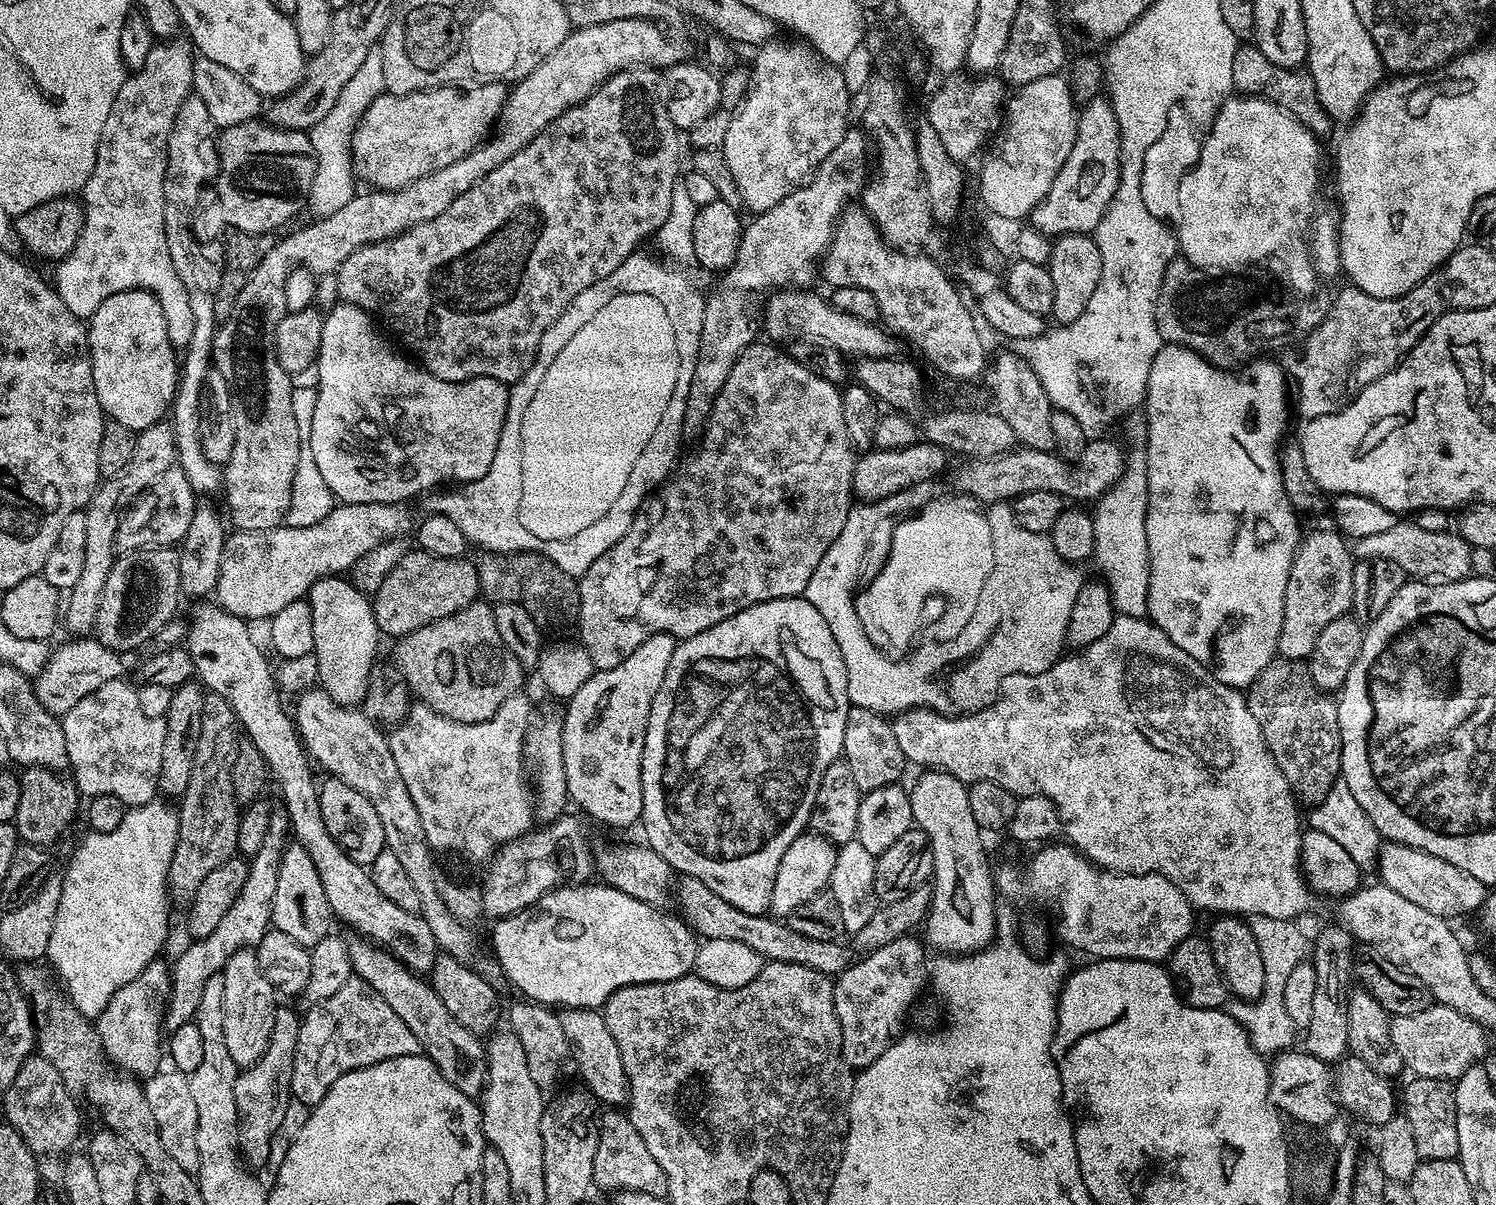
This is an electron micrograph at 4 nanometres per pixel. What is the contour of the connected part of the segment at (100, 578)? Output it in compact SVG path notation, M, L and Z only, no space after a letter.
M161 422L146 426L146 430L136 433L134 455L130 457L130 462L126 462L118 475L107 477L97 487L88 507L83 509L86 514L86 562L82 565L78 582L74 582L74 586L67 589L66 599L62 604L62 624L73 632L73 637L88 638L93 635L98 606L102 606L102 590L106 590L106 578L110 578L110 570L118 555L116 535L124 513L148 491L148 487L159 476L166 474L166 470L170 470L175 464L176 443L171 423Z

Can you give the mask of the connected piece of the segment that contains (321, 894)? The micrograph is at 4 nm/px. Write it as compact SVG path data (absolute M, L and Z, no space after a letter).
M289 843L282 854L282 866L278 866L272 927L282 930L282 934L290 934L294 942L311 950L315 944L322 942L322 938L330 935L332 924L332 907L326 898L326 890L322 890L322 878L318 878L318 870L314 870L314 862L310 862L310 854L306 854L300 844Z

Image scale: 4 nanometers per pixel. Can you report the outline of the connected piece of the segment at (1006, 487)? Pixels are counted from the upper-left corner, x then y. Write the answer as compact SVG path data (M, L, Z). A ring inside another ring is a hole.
M1105 438L1089 439L1079 460L1073 462L1056 452L1043 452L1017 446L1000 456L968 458L956 472L957 493L963 494L981 505L1011 502L1017 496L1034 490L1050 490L1072 502L1095 502L1108 491L1124 469L1124 455L1119 443Z

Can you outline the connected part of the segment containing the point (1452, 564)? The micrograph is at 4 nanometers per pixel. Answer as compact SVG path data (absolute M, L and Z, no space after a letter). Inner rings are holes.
M1404 518L1390 530L1382 534L1357 539L1354 552L1359 559L1373 560L1387 558L1397 566L1402 566L1405 577L1416 582L1447 582L1466 580L1472 575L1472 548L1455 531L1439 532L1436 528L1423 528L1420 524L1411 524L1411 519Z

